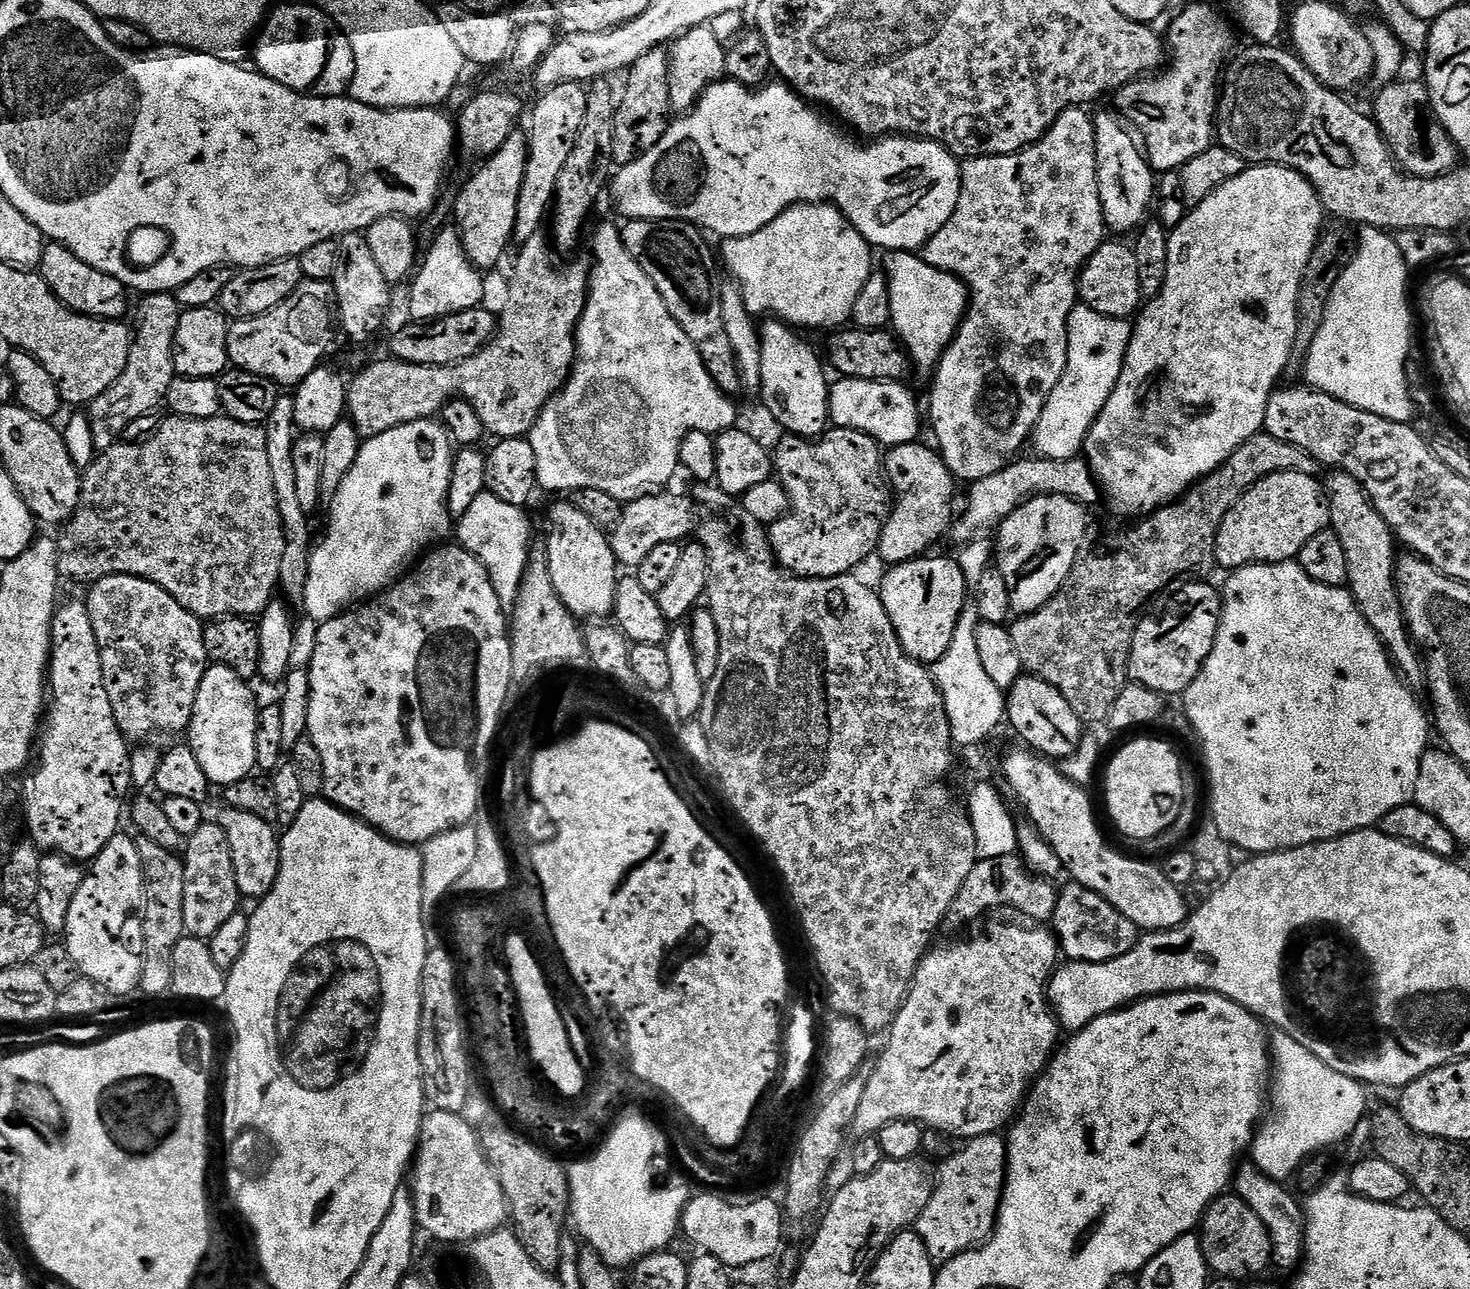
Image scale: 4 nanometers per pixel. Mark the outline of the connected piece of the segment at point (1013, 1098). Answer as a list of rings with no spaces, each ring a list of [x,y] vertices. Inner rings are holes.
[[[987,924],[983,925],[985,928],[981,936],[972,936],[969,940],[948,944],[945,948],[933,947],[921,960],[920,967],[916,969],[916,976],[912,980],[908,997],[904,999],[900,1013],[892,1020],[892,1027],[887,1029],[888,1045],[885,1046],[880,1061],[875,1061],[872,1077],[866,1082],[866,1094],[862,1094],[858,1114],[852,1123],[852,1132],[857,1137],[877,1135],[882,1130],[882,1126],[890,1126],[890,1122],[915,1120],[925,1129],[935,1130],[945,1137],[947,1137],[946,1135],[961,1136],[961,1141],[967,1142],[979,1136],[990,1136],[1007,1129],[1013,1117],[1021,1111],[1032,1085],[1044,1073],[1049,1060],[1052,1059],[1061,1043],[1060,1021],[1057,1020],[1056,1013],[1052,1010],[1046,989],[1052,981],[1052,973],[1056,971],[1062,953],[1055,935],[1047,927],[1028,926],[1032,928],[1023,928],[1020,924]]]

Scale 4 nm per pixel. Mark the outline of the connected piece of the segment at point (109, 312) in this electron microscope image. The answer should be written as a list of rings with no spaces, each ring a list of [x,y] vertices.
[[[45,243],[38,272],[44,277],[53,294],[66,307],[79,312],[81,316],[94,316],[97,320],[120,320],[128,308],[129,293],[122,281],[110,274],[94,270],[94,266],[86,266],[86,262],[79,260],[70,249],[62,247],[61,244]]]

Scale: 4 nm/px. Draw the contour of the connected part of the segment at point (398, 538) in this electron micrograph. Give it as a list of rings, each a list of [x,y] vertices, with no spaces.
[[[435,419],[403,424],[361,443],[358,458],[354,466],[350,466],[350,474],[342,478],[331,497],[332,513],[328,516],[328,529],[320,545],[317,543],[312,549],[302,601],[310,619],[315,622],[329,620],[383,592],[405,575],[406,569],[421,553],[437,543],[436,535],[446,521],[453,459],[454,444],[450,433],[443,423]]]

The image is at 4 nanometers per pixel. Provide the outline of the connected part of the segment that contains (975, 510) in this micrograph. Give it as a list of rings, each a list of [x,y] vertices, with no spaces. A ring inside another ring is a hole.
[[[1035,454],[1029,456],[1029,460],[1013,459],[1011,464],[998,470],[998,474],[990,474],[990,478],[982,478],[970,485],[967,489],[968,505],[965,506],[961,516],[959,513],[958,519],[950,528],[950,540],[953,540],[956,546],[963,546],[983,537],[988,531],[991,533],[999,529],[1000,523],[1019,504],[1025,504],[1027,500],[1032,500],[1036,496],[1061,496],[1085,506],[1101,503],[1100,485],[1092,475],[1092,467],[1088,465],[1087,459],[1075,456],[1065,460],[1055,460]]]

